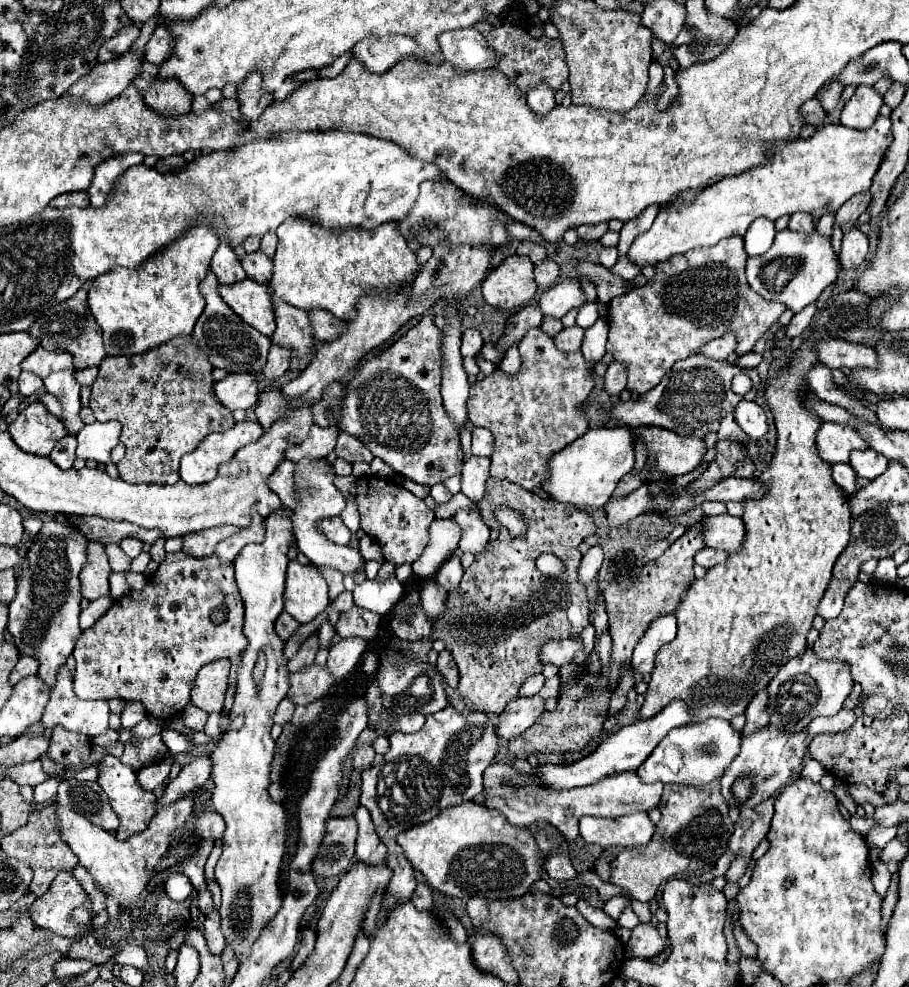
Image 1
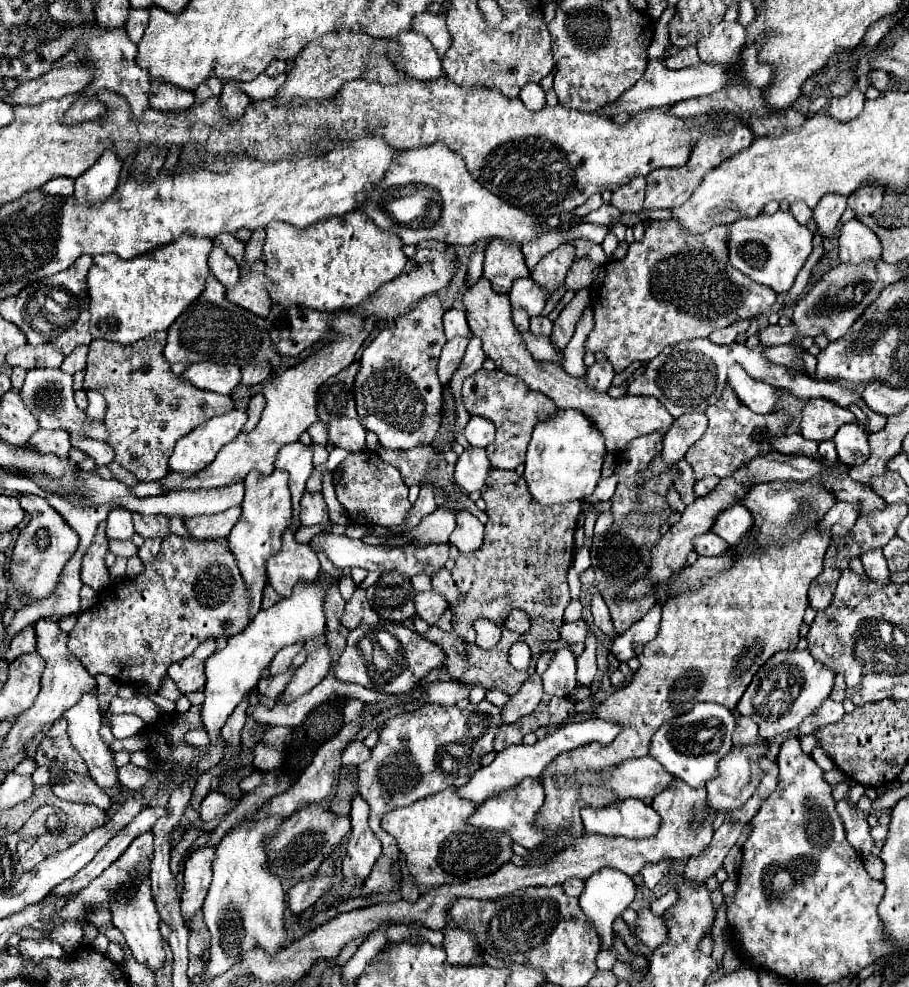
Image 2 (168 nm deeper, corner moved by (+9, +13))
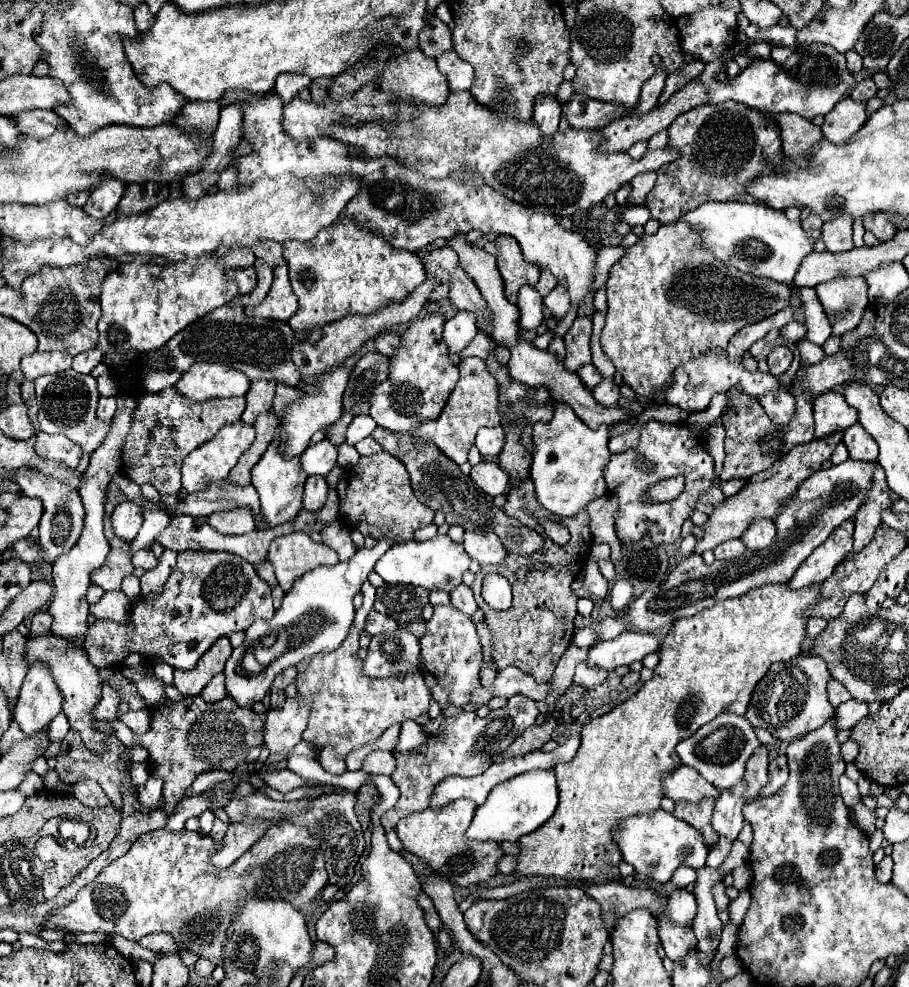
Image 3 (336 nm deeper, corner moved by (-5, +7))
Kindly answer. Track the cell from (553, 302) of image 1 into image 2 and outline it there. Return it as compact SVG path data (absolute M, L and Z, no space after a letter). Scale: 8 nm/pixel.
M519 278L513 282L513 290L509 292L513 308L525 308L529 316L539 316L545 308L549 294L531 278Z

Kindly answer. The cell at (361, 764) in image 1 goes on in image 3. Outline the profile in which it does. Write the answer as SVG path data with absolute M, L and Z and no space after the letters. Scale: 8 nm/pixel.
M375 750L375 752L371 752L371 754L365 758L363 770L365 770L365 772L371 772L371 774L391 776L393 770L395 770L395 756L393 756L391 752Z

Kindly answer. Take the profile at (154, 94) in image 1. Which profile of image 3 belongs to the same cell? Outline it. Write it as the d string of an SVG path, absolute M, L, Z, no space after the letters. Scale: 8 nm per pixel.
M187 102L183 110L173 120L173 126L199 134L203 138L213 136L219 122L219 104L217 102Z

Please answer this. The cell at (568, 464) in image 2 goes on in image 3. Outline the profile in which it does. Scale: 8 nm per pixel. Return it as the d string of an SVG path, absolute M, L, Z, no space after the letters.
M555 402L553 404L553 418L549 422L539 422L533 426L533 468L531 480L535 484L537 500L543 508L559 518L575 516L583 510L591 500L607 494L607 484L603 480L603 468L611 456L609 448L609 432L605 426L597 430L587 428L569 404Z

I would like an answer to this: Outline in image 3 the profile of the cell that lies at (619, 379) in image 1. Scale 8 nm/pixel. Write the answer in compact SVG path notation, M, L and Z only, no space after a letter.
M605 378L605 380L601 380L601 384L597 384L593 388L593 396L601 406L609 408L609 406L617 406L621 394L619 394L619 386L613 380Z

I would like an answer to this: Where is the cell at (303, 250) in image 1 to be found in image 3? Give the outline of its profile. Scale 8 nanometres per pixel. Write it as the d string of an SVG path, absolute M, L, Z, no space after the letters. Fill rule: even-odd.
M353 220L323 228L311 242L289 240L283 246L291 286L299 298L299 310L289 320L295 332L321 328L345 314L375 314L391 302L403 302L427 278L415 252L391 248L383 236L365 232ZM307 274L313 278L307 280Z

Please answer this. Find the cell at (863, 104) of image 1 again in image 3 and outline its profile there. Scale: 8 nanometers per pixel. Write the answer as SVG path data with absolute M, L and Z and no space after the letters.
M845 98L845 100L839 100L833 106L833 110L825 116L821 130L829 142L845 144L865 124L865 120L867 120L865 104Z

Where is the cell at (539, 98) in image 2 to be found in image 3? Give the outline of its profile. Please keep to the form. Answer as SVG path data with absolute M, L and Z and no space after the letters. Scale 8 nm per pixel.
M543 96L539 104L535 104L533 122L539 126L543 136L553 136L559 130L561 120L561 106L555 96Z

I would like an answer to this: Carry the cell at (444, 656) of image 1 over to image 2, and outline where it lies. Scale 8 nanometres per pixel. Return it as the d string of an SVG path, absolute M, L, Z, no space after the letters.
M431 626L425 638L443 648L443 652L447 654L447 660L445 660L447 674L453 680L459 680L465 670L465 644L461 644L461 640L455 638L453 632L443 632L437 626Z

